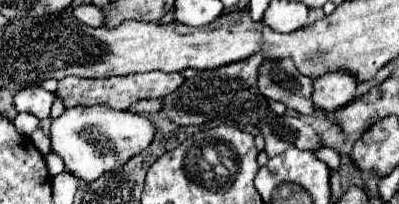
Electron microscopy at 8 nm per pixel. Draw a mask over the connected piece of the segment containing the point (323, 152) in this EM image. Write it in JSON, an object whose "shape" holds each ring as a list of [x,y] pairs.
{"shape":[[[323,147],[323,149],[319,149],[319,151],[315,151],[315,155],[319,157],[319,159],[323,159],[331,169],[339,169],[339,165],[341,165],[341,159],[339,159],[339,153],[335,151],[335,149],[331,149],[331,147]]]}

